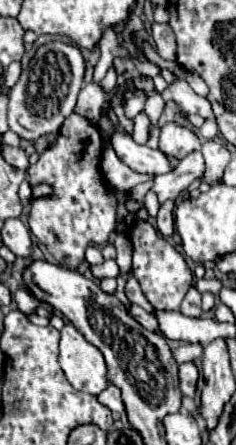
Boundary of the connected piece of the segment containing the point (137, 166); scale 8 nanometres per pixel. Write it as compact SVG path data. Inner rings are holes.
M115 132L109 142L111 142L113 150L117 152L117 156L135 172L157 176L157 174L167 174L173 170L173 166L165 154L161 154L159 150L153 150L149 146L139 146L129 134Z

